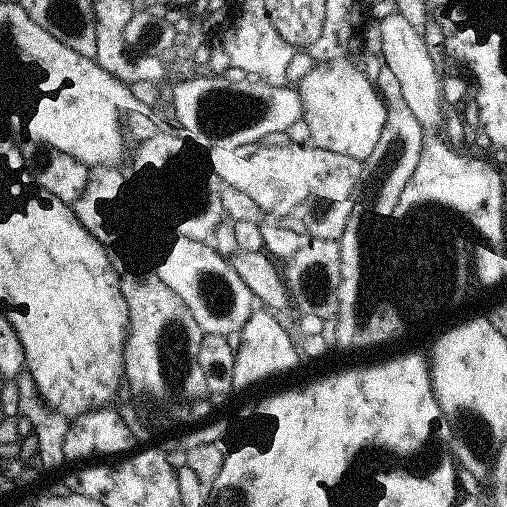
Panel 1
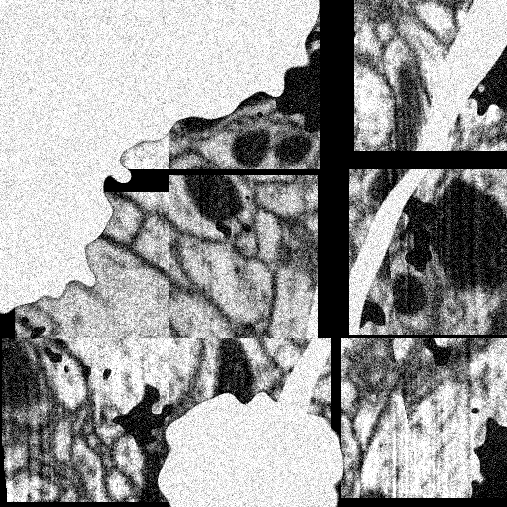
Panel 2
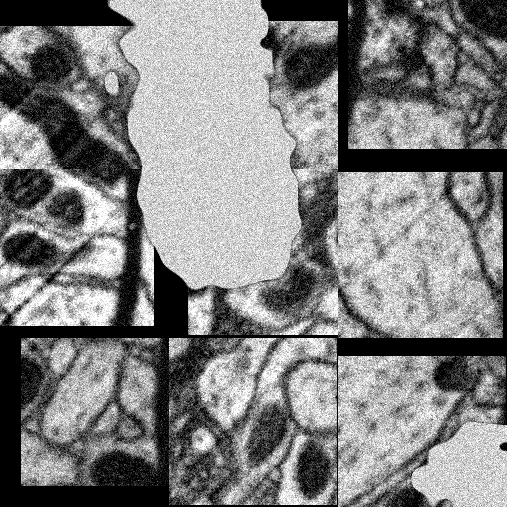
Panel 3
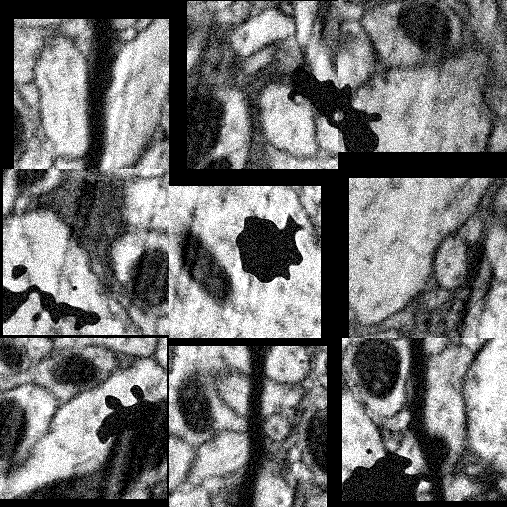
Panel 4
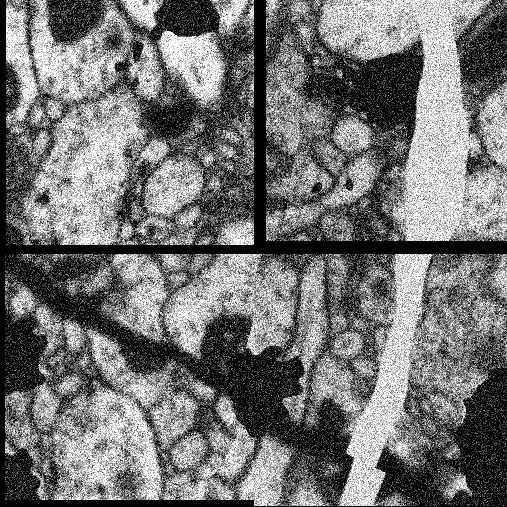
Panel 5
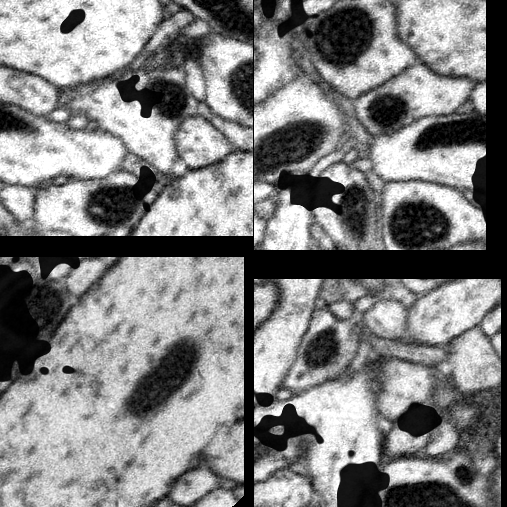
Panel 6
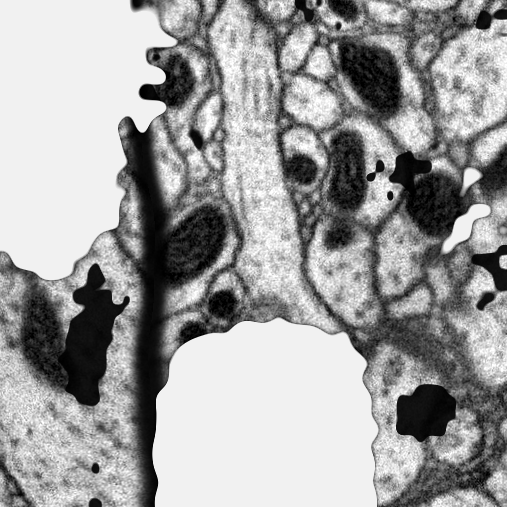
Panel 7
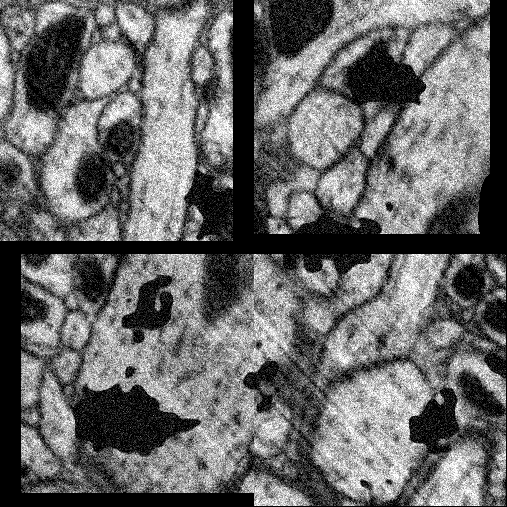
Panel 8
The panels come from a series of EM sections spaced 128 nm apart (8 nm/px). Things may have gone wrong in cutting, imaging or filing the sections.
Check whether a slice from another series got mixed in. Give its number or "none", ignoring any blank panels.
5

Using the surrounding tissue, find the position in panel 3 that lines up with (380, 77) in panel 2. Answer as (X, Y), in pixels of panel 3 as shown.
(298, 429)

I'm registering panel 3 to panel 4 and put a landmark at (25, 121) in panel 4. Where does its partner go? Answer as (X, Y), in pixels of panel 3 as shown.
(32, 388)

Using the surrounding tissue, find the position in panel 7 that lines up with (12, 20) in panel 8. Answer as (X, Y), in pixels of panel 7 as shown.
(416, 52)

